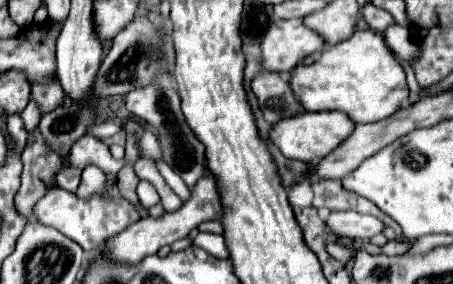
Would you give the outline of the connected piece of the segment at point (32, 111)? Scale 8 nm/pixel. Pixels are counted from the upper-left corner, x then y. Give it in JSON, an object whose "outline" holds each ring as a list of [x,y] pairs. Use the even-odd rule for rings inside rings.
{"outline":[[[31,100],[31,102],[27,104],[27,108],[21,112],[21,118],[23,118],[25,130],[27,130],[27,134],[29,134],[27,146],[31,146],[31,144],[35,142],[35,128],[37,128],[39,118],[41,118],[41,112],[39,112],[39,108],[37,108],[37,104],[35,104],[33,100]]]}

